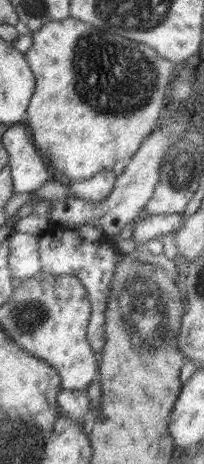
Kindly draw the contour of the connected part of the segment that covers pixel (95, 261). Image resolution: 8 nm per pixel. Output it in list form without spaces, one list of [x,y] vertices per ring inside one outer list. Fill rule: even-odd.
[[[52,225],[46,229],[44,234],[39,236],[38,254],[42,272],[78,277],[82,281],[84,289],[88,291],[92,310],[90,310],[90,322],[88,322],[86,338],[93,350],[96,351],[97,356],[106,342],[106,308],[108,308],[107,300],[111,291],[109,286],[114,280],[116,266],[120,264],[123,256],[118,248],[112,248],[108,244],[101,246],[97,242],[88,242],[79,237],[78,231],[75,229],[62,230],[61,226]],[[66,236],[70,236],[70,239],[67,240]]]

